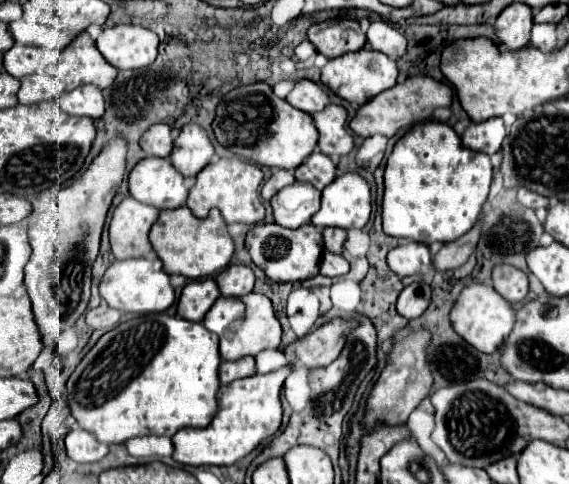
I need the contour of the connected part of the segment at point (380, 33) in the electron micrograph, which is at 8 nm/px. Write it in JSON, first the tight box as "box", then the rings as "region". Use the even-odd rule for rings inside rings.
{"box":[366,20,406,60],"region":[[[384,20],[372,22],[366,36],[368,36],[368,44],[374,50],[384,52],[392,60],[398,60],[400,56],[406,54],[406,38]]]}

